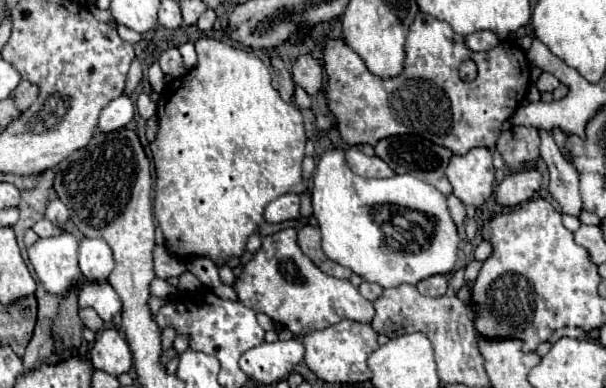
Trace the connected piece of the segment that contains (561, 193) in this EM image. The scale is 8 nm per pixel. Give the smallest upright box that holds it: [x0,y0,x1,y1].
[539,131,581,217]

